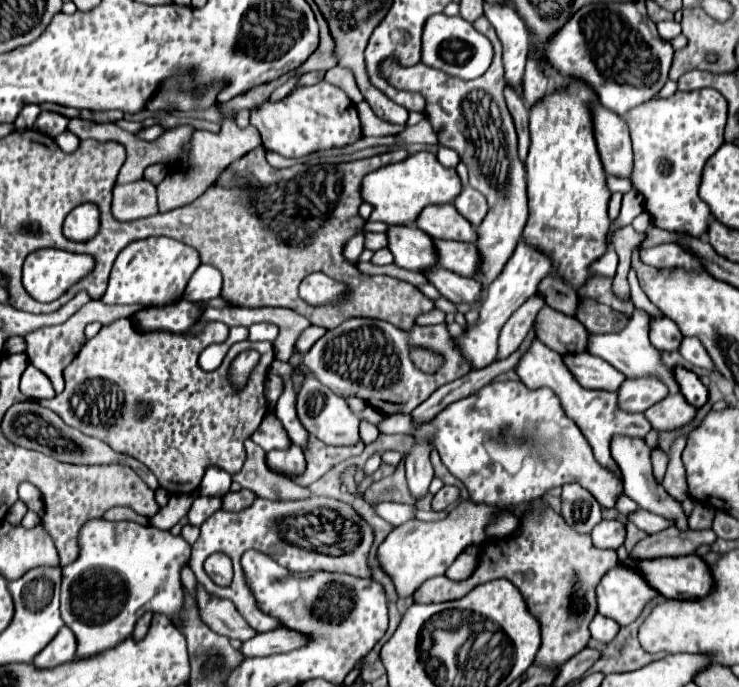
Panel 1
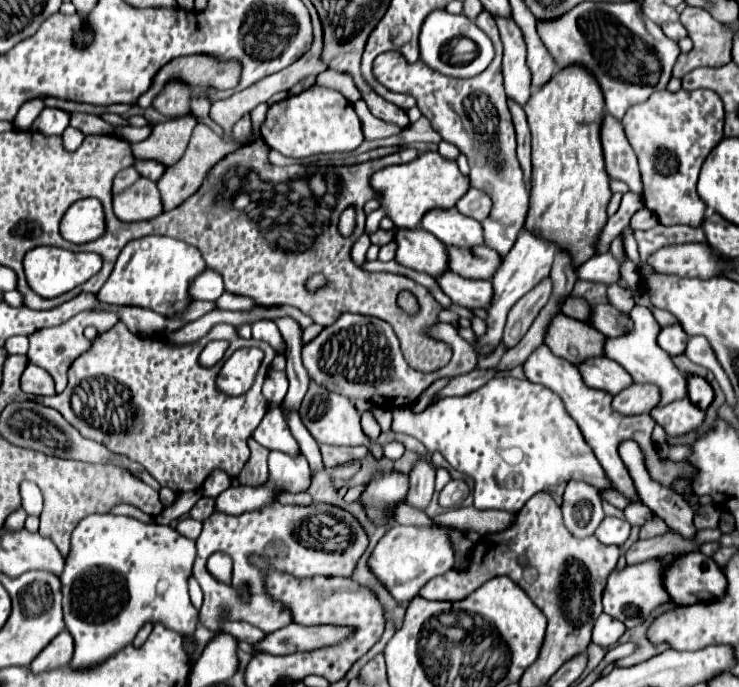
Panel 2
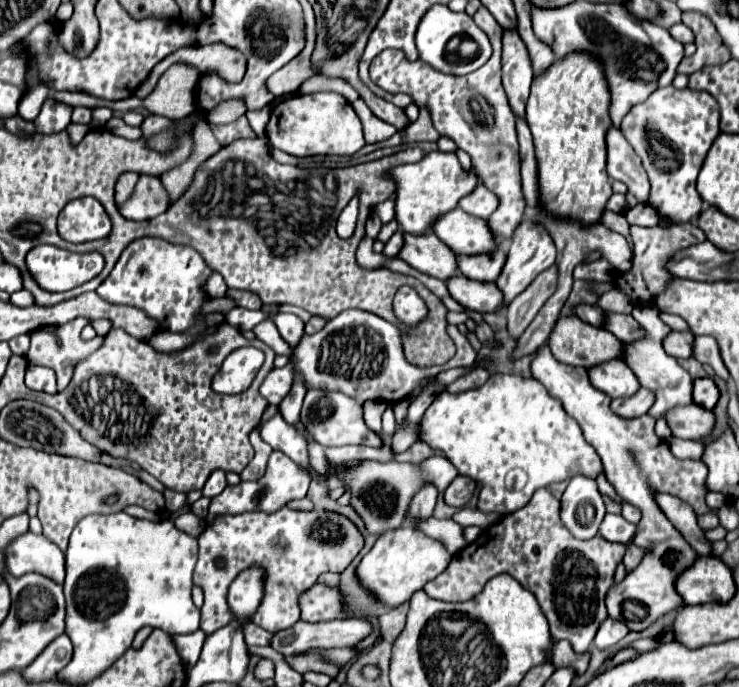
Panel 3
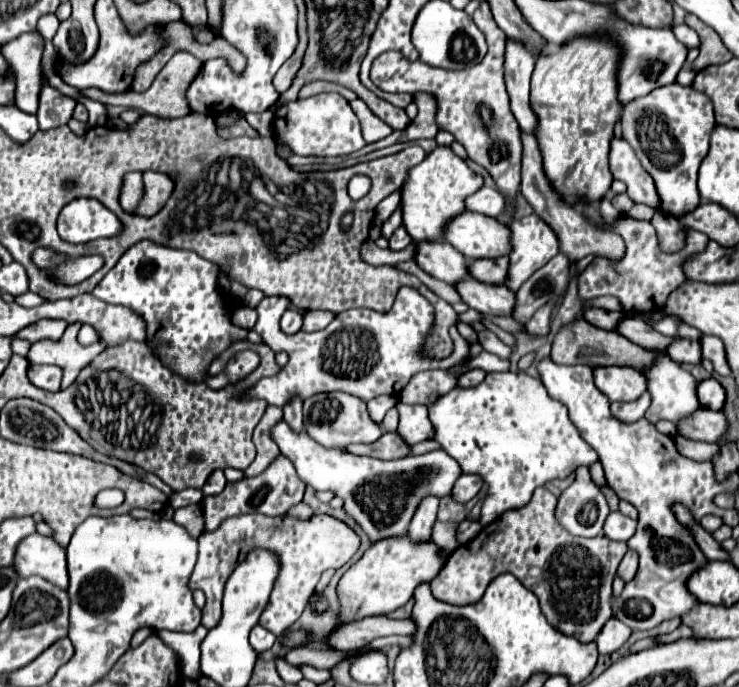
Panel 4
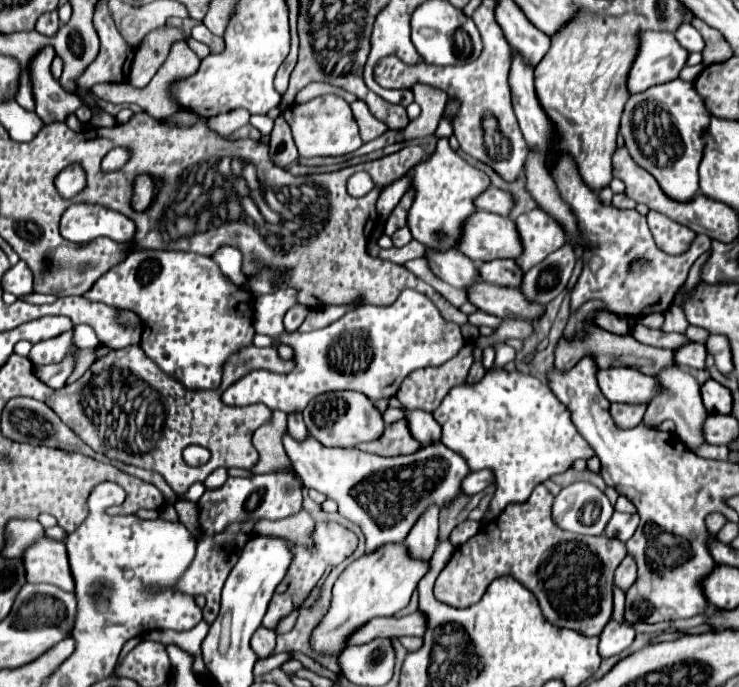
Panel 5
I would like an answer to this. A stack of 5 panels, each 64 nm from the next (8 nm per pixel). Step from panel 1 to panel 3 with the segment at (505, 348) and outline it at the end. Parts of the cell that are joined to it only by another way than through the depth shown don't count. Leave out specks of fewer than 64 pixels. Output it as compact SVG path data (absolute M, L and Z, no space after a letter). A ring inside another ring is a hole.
M558 266L546 268L534 282L510 302L506 310L508 318L508 332L512 338L520 338L526 326L534 320L540 306L554 294L554 288L558 286Z

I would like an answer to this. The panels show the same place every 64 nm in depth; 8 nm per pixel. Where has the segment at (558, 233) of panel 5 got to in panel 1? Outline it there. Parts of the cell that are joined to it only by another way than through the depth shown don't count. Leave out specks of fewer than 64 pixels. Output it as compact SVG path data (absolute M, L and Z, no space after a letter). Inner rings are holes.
M524 240L518 242L514 254L510 256L510 262L506 262L506 266L502 268L498 278L486 290L484 304L480 306L478 324L476 326L468 324L466 326L466 334L462 338L456 338L462 354L466 356L468 362L472 362L472 368L484 368L484 366L488 366L488 364L492 364L496 360L496 354L498 354L498 336L500 336L502 326L506 324L510 314L530 294L536 294L534 290L538 290L538 282L542 282L542 278L546 278L550 274L550 268L552 268L550 256L542 254L542 250L534 250L534 246L528 246Z

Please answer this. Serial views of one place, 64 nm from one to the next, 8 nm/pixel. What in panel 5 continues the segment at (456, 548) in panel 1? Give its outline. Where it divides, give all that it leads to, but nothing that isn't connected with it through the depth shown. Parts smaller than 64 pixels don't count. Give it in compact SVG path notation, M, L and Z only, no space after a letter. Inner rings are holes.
M402 544L398 546L382 546L372 554L364 554L354 560L336 580L332 588L330 608L318 626L310 634L310 646L316 654L330 656L346 650L350 634L360 630L366 622L380 616L394 616L398 610L406 608L414 588L420 578L428 572L428 562L420 562L408 556Z

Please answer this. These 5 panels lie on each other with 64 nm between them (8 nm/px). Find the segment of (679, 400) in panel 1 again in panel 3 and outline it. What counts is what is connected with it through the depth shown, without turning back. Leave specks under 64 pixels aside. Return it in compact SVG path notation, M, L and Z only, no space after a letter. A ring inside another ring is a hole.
M696 404L670 410L666 420L676 438L704 440L714 432L714 412L702 410L702 406Z

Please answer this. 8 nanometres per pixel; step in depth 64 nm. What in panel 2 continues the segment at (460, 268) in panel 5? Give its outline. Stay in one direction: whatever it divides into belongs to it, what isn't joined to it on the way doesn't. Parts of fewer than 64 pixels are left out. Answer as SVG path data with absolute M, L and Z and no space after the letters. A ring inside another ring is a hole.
M416 228L416 230L396 230L396 260L402 266L408 266L418 272L426 272L434 278L448 272L448 250L434 238L434 234Z

